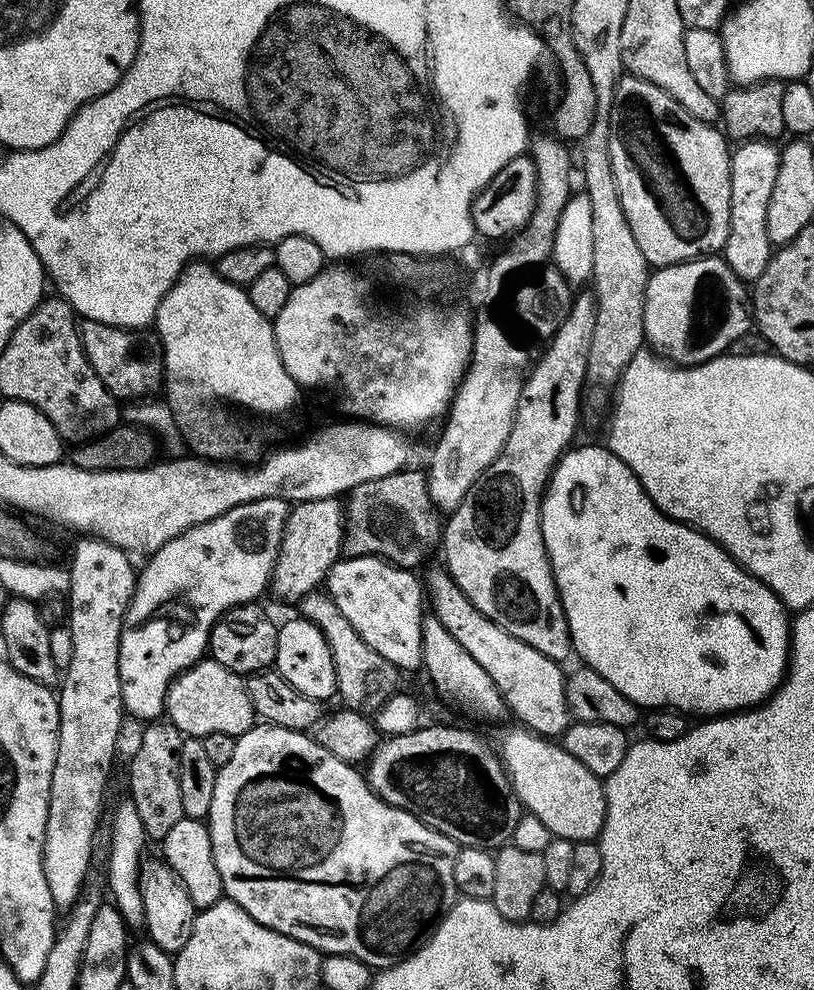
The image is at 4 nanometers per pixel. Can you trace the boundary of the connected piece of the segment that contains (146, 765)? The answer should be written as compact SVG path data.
M152 722L140 736L140 745L132 756L132 769L128 772L128 788L130 799L138 806L138 814L142 818L142 826L153 841L160 842L180 819L185 817L182 808L182 792L179 790L179 753L182 735L171 722Z

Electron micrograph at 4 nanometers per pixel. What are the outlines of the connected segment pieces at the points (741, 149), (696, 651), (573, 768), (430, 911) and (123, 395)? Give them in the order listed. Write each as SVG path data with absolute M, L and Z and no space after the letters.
M757 138L737 143L731 149L730 162L730 234L722 259L737 281L755 282L766 270L774 246L766 234L766 209L770 206L770 194L774 191L774 178L778 178L780 148L771 139Z
M588 444L585 448L576 447L569 447L553 468L544 500L540 504L540 527L543 535L547 537L547 555L554 569L556 590L564 606L564 619L568 621L568 632L572 635L575 655L580 655L584 659L581 661L587 667L593 668L595 672L606 677L615 688L622 690L626 698L648 710L662 708L685 714L705 712L703 715L711 718L755 708L765 703L779 689L786 672L785 653L783 656L772 645L780 644L783 640L785 643L786 640L784 616L779 612L782 604L776 593L763 580L757 580L744 571L711 536L704 535L691 524L682 524L665 516L644 492L640 479L633 474L630 466L622 462L622 458L608 451L607 447L600 445L599 448L596 444Z
M548 742L544 748L544 764L516 764L510 779L523 807L536 815L553 837L573 842L595 841L599 837L608 806L601 777L595 776L578 758L563 747Z
M255 726L249 729L248 732L236 737L236 745L234 746L234 755L230 757L230 762L226 762L226 766L218 769L216 774L216 781L214 782L214 794L210 803L210 810L206 817L206 823L210 834L210 842L213 843L214 865L218 868L218 874L221 875L221 886L223 888L223 895L227 899L232 900L238 906L242 906L242 910L246 910L246 914L250 914L250 918L254 918L254 922L258 922L262 926L266 926L275 932L286 934L290 938L294 938L298 942L306 942L306 946L315 948L321 954L333 956L334 954L346 954L358 958L362 962L366 962L369 968L373 970L383 970L389 968L392 964L402 962L406 957L412 956L421 948L421 946L428 941L428 939L436 932L436 925L443 920L452 905L458 899L458 889L455 884L454 870L455 862L458 853L458 845L446 834L432 829L430 826L420 821L414 814L405 809L396 808L394 805L388 804L382 797L378 796L369 787L367 779L363 775L360 776L355 772L353 765L346 760L340 760L334 754L330 754L330 750L323 748L315 738L313 738L307 731L296 731L294 729L279 728L275 726Z
M85 319L80 324L80 341L94 374L106 386L111 396L120 402L139 402L151 397L164 385L164 358L160 341L140 330L110 326L106 322Z

